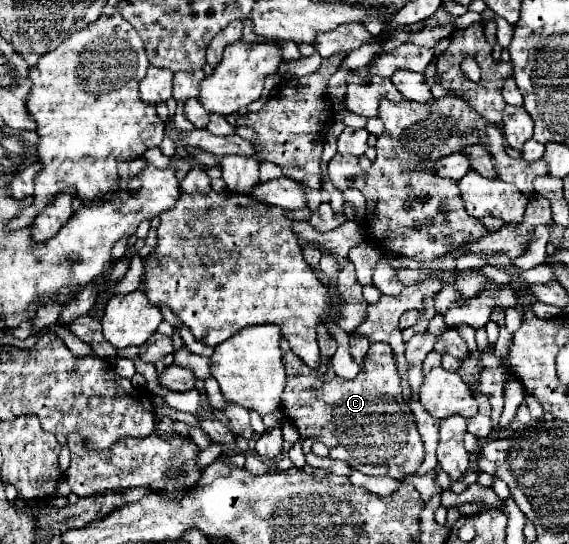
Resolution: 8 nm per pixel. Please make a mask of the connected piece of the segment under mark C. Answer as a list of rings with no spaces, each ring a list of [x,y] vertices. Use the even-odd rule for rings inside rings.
[[[384,342],[372,344],[366,366],[354,380],[334,378],[330,382],[318,382],[316,374],[322,375],[327,370],[323,358],[317,370],[310,370],[291,350],[283,356],[283,364],[286,366],[286,390],[282,394],[282,410],[290,420],[294,420],[302,436],[316,436],[320,442],[324,442],[330,448],[330,458],[350,462],[352,468],[368,476],[400,478],[402,474],[414,474],[420,468],[424,460],[424,444],[420,440],[420,432],[410,406],[402,398],[400,372],[390,346],[386,346]],[[312,386],[318,388],[316,394],[312,392]]]

